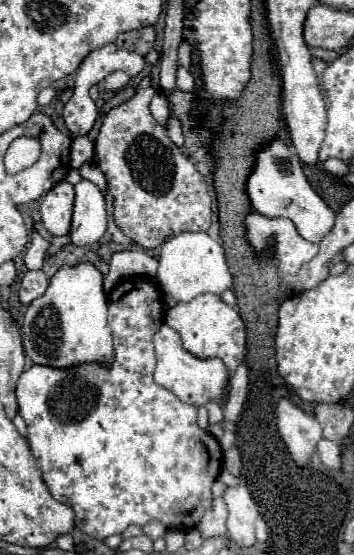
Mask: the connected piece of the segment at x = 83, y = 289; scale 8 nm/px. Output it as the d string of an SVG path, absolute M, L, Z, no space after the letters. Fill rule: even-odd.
M94 263L62 265L48 283L42 297L34 299L22 323L22 341L26 355L40 365L70 367L86 361L112 361L112 331L108 327L108 295L104 291L104 275Z

